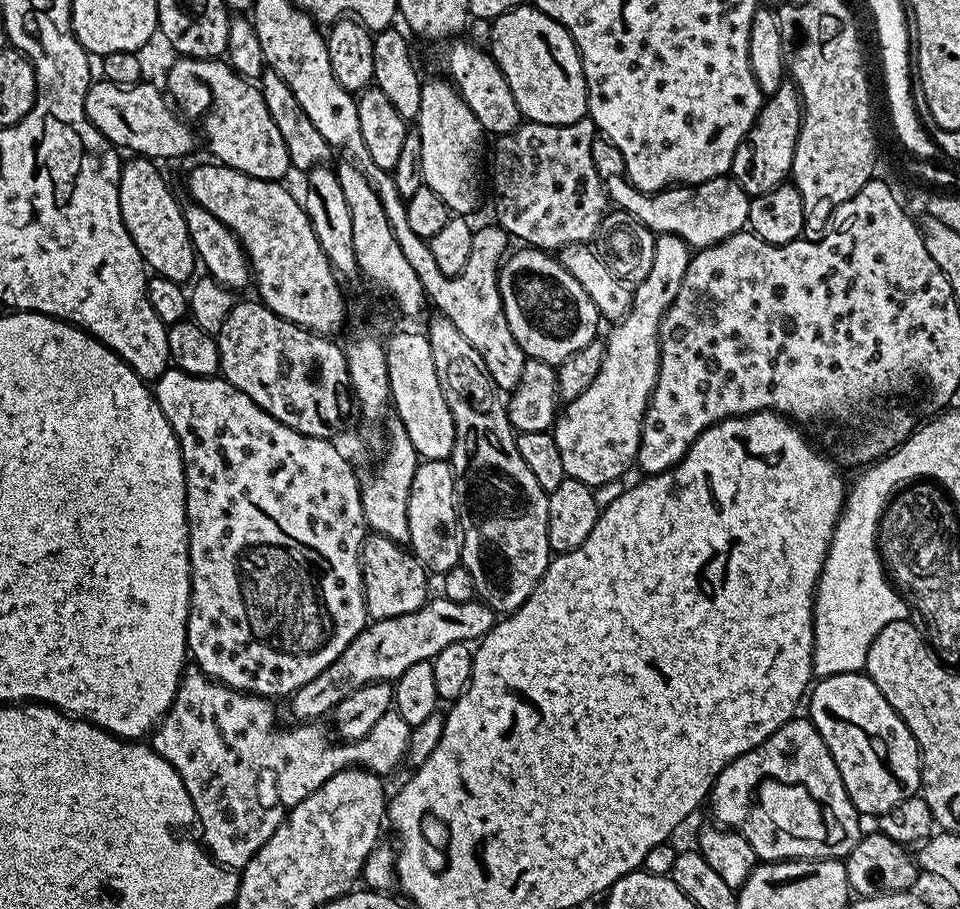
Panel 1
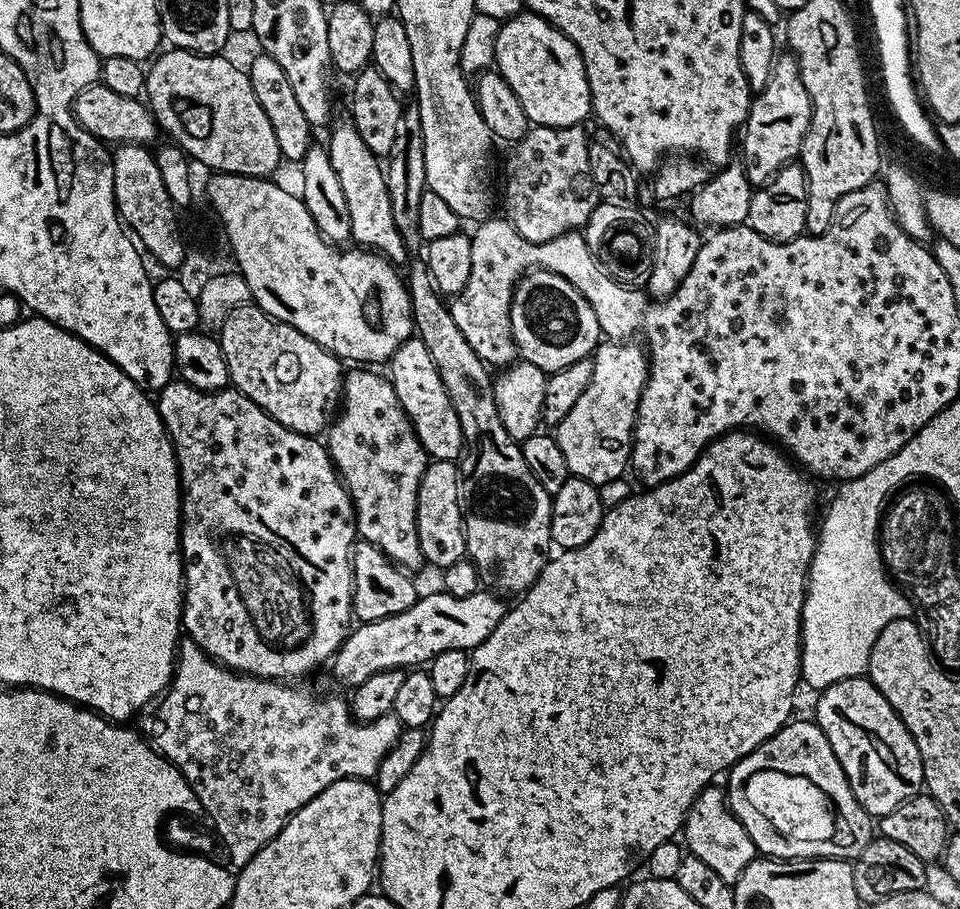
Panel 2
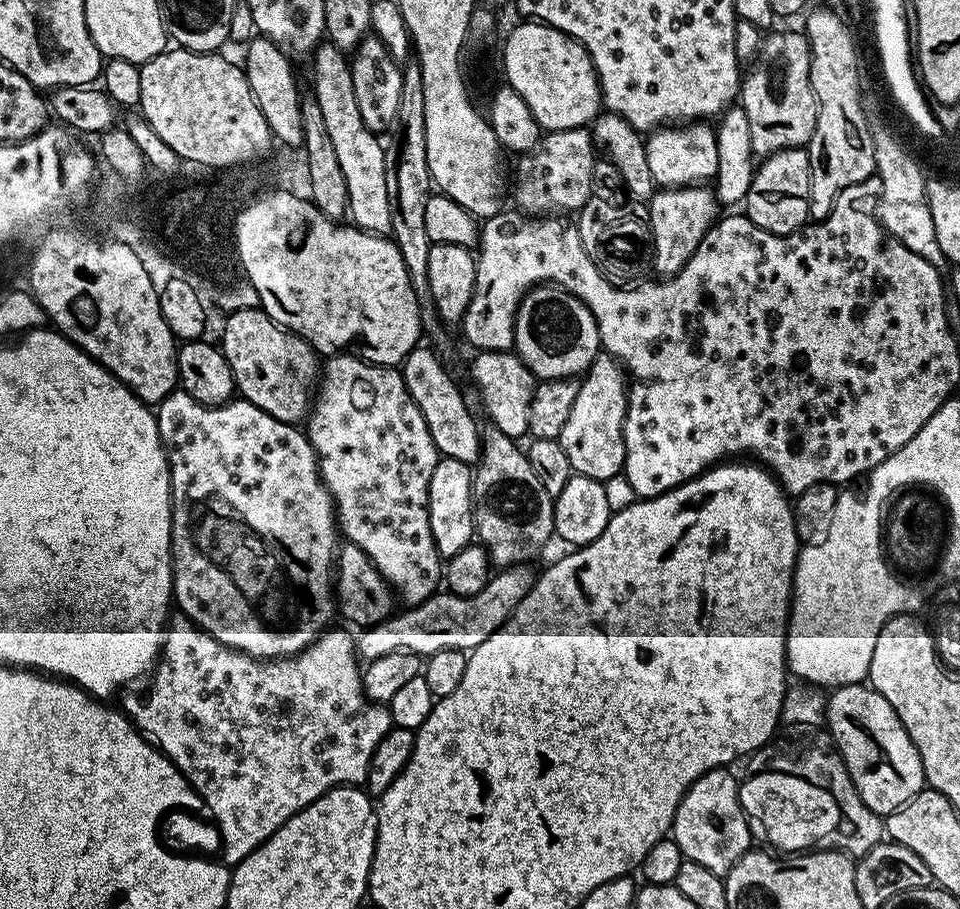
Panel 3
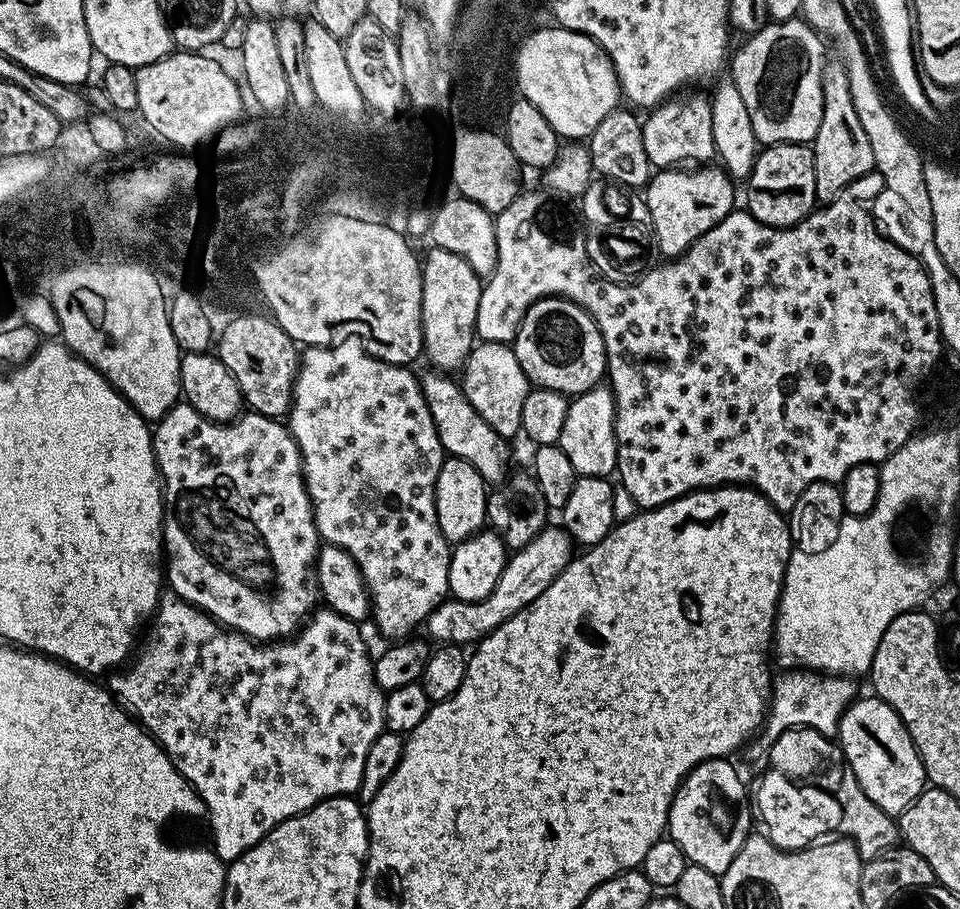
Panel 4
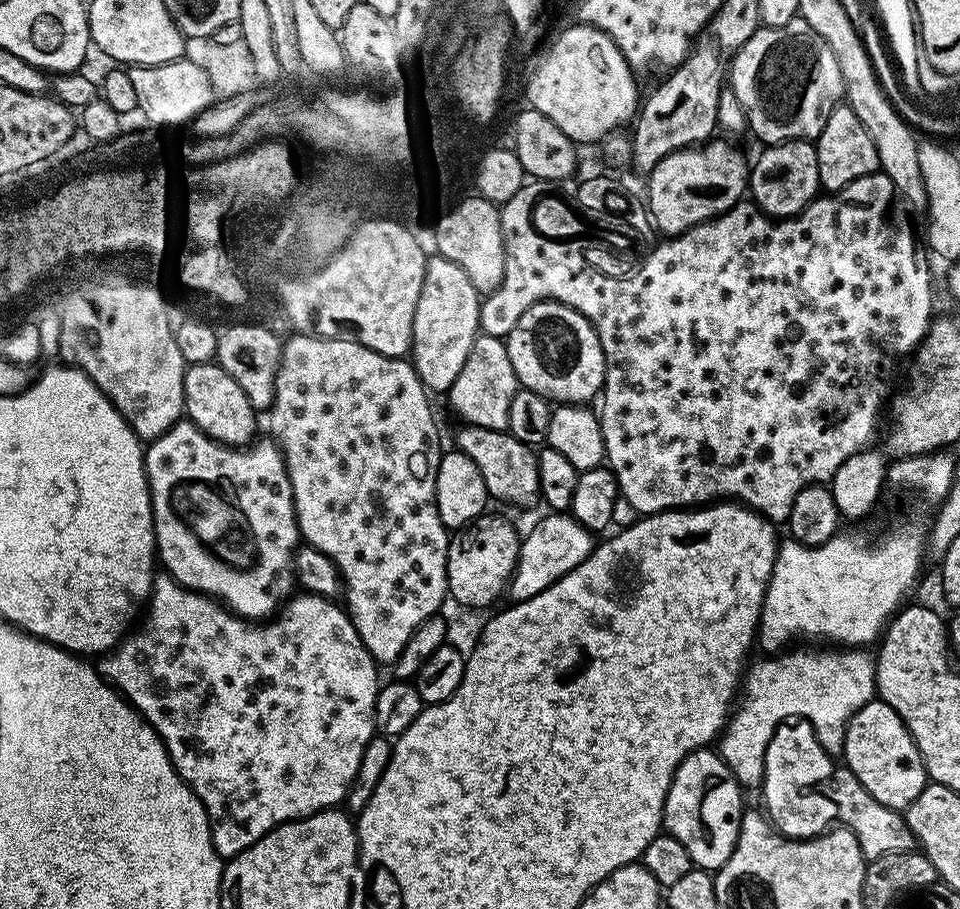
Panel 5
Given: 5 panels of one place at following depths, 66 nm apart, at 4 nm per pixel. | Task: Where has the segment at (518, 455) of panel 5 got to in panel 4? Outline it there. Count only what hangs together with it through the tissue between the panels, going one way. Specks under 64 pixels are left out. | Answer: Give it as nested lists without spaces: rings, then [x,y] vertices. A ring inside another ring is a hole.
[[[428,370],[425,376],[419,377],[420,393],[426,398],[445,453],[448,456],[457,456],[470,462],[470,466],[474,466],[474,470],[478,470],[478,474],[482,474],[482,478],[486,482],[503,481],[506,476],[504,463],[508,460],[509,441],[505,437],[499,436],[480,417],[478,410],[474,410],[474,406],[470,406],[470,402],[464,397],[461,385],[457,381],[455,384],[448,376],[451,375],[440,370]]]

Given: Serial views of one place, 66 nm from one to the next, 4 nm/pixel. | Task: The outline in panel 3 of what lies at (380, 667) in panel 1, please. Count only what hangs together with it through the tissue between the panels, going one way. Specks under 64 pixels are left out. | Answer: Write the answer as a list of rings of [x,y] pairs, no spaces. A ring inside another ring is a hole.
[[[517,566],[497,571],[488,585],[473,596],[455,596],[447,590],[409,607],[408,612],[393,614],[381,624],[363,629],[358,636],[358,652],[365,661],[382,658],[382,654],[415,652],[427,658],[443,648],[471,650],[478,647],[490,634],[494,634],[512,617],[512,611],[526,598],[532,589],[534,572],[531,567]]]

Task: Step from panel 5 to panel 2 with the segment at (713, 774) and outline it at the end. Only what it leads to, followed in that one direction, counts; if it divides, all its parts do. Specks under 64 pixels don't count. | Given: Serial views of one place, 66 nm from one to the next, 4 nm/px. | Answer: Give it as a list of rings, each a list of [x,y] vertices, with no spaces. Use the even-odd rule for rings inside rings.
[[[709,786],[704,788],[698,794],[698,798],[690,806],[688,817],[684,820],[684,827],[682,829],[683,843],[688,843],[687,851],[691,855],[702,858],[702,862],[706,862],[706,866],[710,866],[710,870],[715,870],[718,875],[727,884],[735,885],[736,879],[742,874],[742,870],[746,870],[746,866],[750,866],[750,862],[757,859],[758,853],[754,842],[750,838],[750,834],[744,829],[744,823],[732,812],[728,806],[728,798],[723,787]]]

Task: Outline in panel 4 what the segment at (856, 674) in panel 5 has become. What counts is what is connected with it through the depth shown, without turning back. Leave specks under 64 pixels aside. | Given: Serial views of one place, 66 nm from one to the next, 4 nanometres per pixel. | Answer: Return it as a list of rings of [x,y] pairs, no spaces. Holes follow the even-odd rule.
[[[788,670],[780,675],[784,676],[777,675],[772,685],[762,731],[751,741],[750,748],[763,753],[784,728],[800,725],[813,727],[827,738],[835,737],[840,730],[840,715],[847,710],[853,700],[857,699],[857,681],[846,676],[829,676],[811,670]]]

